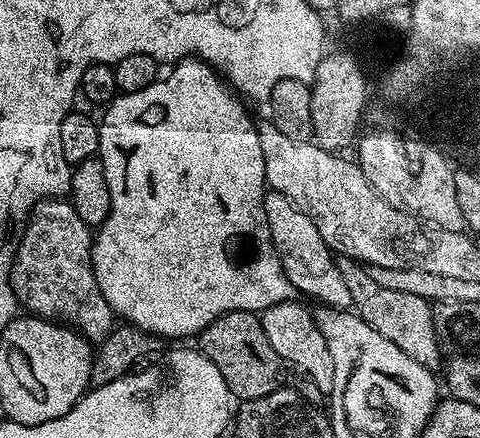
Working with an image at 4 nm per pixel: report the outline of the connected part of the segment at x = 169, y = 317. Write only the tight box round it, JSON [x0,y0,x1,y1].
[92,59,295,339]

